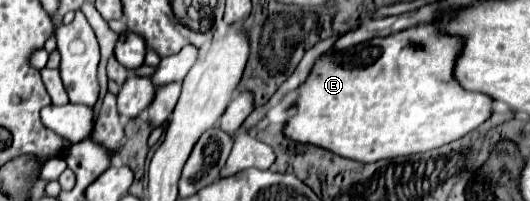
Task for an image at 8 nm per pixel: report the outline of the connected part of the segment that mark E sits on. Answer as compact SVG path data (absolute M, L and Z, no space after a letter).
M435 24L413 26L413 28L407 28L403 32L397 32L397 34L385 36L385 38L373 38L369 42L363 42L363 44L357 44L357 46L351 46L351 48L345 48L345 50L331 48L331 50L327 50L325 54L321 54L317 58L317 62L313 64L307 80L299 86L297 98L293 102L293 106L297 108L297 114L287 118L287 122L283 126L283 136L289 138L289 140L295 140L295 142L301 142L301 144L313 144L313 146L325 148L325 150L329 150L329 152L333 152L337 156L351 158L351 160L357 160L357 162L377 162L377 160L383 160L383 158L397 158L397 156L427 152L427 150L433 150L433 148L441 148L441 146L445 146L449 142L455 142L455 140L463 138L465 134L469 134L471 130L475 130L479 124L483 124L491 116L491 104L493 104L493 100L487 98L485 94L467 92L455 82L453 64L455 64L455 56L459 52L461 52L461 40L453 38L453 36L439 34Z

